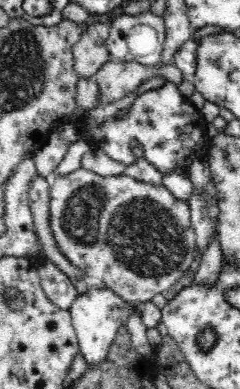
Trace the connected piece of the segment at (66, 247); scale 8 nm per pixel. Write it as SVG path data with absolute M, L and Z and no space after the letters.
M79 169L56 177L55 184L50 187L49 205L51 231L59 249L73 265L86 273L85 278L91 287L101 284L131 306L125 321L127 331L130 331L131 343L141 355L151 356L153 347L148 340L148 327L140 316L140 307L145 302L151 302L155 295L167 291L181 279L197 257L196 233L191 223L190 202L180 199L163 184L147 183L124 173L105 177Z

